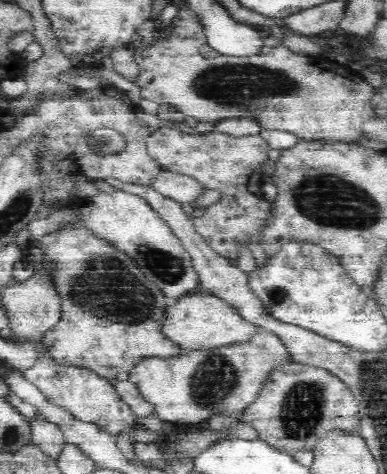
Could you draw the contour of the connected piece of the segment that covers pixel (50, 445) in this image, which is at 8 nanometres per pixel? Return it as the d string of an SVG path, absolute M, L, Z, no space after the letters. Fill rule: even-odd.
M43 414L36 415L29 420L31 428L30 442L40 445L44 452L56 457L62 451L65 444L65 436L59 425L45 419Z

